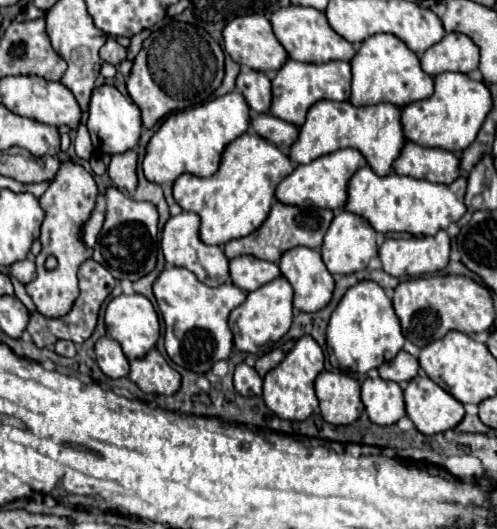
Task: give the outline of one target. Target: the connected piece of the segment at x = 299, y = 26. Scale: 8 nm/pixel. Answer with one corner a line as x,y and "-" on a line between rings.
306,6
280,8
272,14
270,24
272,24
272,30
274,30
278,42
284,46
288,58
292,58
292,60
298,60
298,62
346,60
346,62
350,62
352,56
356,54
354,46
330,28
324,12
320,12
316,8
306,8

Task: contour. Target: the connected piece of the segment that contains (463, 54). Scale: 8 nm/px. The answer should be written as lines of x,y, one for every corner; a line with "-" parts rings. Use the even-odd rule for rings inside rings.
446,32
440,42
430,46
420,56
420,66
426,74
438,76
440,72
462,72
468,74
478,68
480,50
468,36

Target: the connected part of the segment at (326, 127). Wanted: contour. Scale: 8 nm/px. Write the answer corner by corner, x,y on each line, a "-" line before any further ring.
320,100
308,110
306,122
300,126
300,134
290,146
290,160
292,164
310,164
322,154
340,148
356,148
378,176
386,176
392,172
392,162
400,154
402,146
404,136
400,128
400,108
396,108
394,104
384,102
378,106
374,104
356,108
350,102

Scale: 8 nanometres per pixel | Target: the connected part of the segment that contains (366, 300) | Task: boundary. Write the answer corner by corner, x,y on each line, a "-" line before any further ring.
364,280
348,288
328,322
326,348
330,362
334,366
338,364
342,372
368,372
370,368
378,368
380,364
392,360
402,346
404,336
400,330
400,320
396,320
392,302
382,286
372,280

